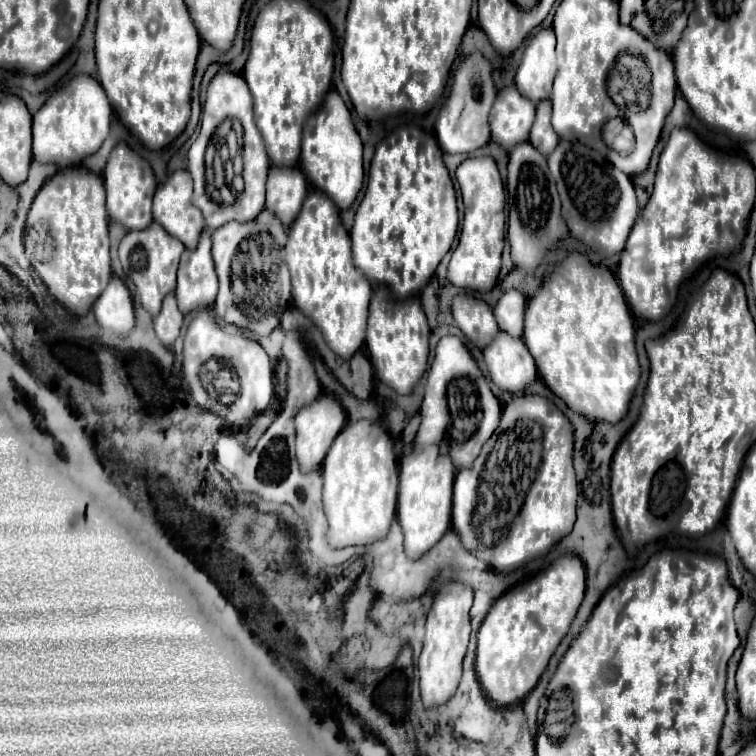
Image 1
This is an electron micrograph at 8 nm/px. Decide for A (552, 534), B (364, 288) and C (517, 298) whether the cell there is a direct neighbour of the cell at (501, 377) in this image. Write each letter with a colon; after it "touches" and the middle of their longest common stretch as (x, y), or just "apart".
A: touches (516, 394)
B: apart
C: touches (510, 335)

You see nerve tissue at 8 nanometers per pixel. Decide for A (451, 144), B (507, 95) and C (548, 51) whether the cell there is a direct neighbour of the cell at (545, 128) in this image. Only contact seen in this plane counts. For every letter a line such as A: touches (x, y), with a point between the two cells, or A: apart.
A: apart
B: touches (533, 122)
C: touches (542, 100)

